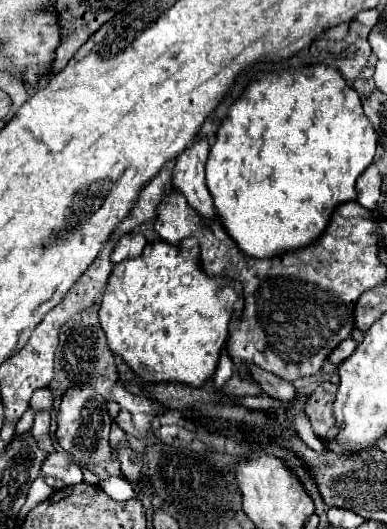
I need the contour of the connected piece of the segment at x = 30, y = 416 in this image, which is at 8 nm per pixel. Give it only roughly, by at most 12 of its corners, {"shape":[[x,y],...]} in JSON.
{"shape":[[29,407],[20,419],[16,429],[20,437],[30,433],[34,425],[34,413]]}

